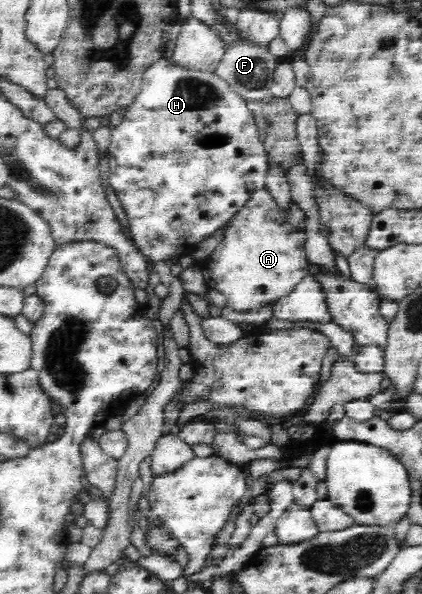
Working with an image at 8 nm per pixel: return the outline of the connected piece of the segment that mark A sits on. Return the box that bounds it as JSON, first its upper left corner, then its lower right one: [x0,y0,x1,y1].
[199,187,310,312]

